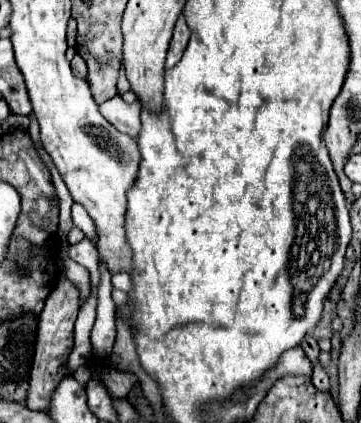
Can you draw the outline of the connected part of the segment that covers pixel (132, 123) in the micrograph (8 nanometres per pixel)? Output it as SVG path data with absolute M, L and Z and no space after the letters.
M113 96L105 102L101 102L99 112L103 114L103 118L107 122L111 122L119 132L125 132L129 136L137 136L141 130L141 122L139 122L139 110L141 104L139 100L135 100L133 104L127 104L121 96Z

